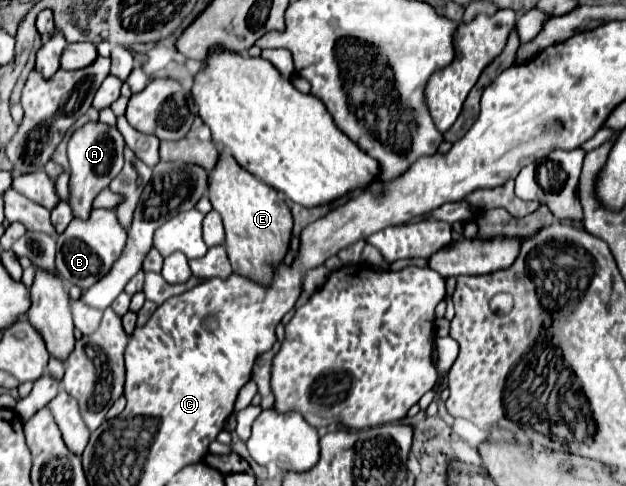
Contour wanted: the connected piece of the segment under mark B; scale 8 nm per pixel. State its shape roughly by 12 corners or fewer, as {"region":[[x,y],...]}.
{"region":[[93,208],[57,236],[57,272],[89,288],[121,256],[115,210]]}

